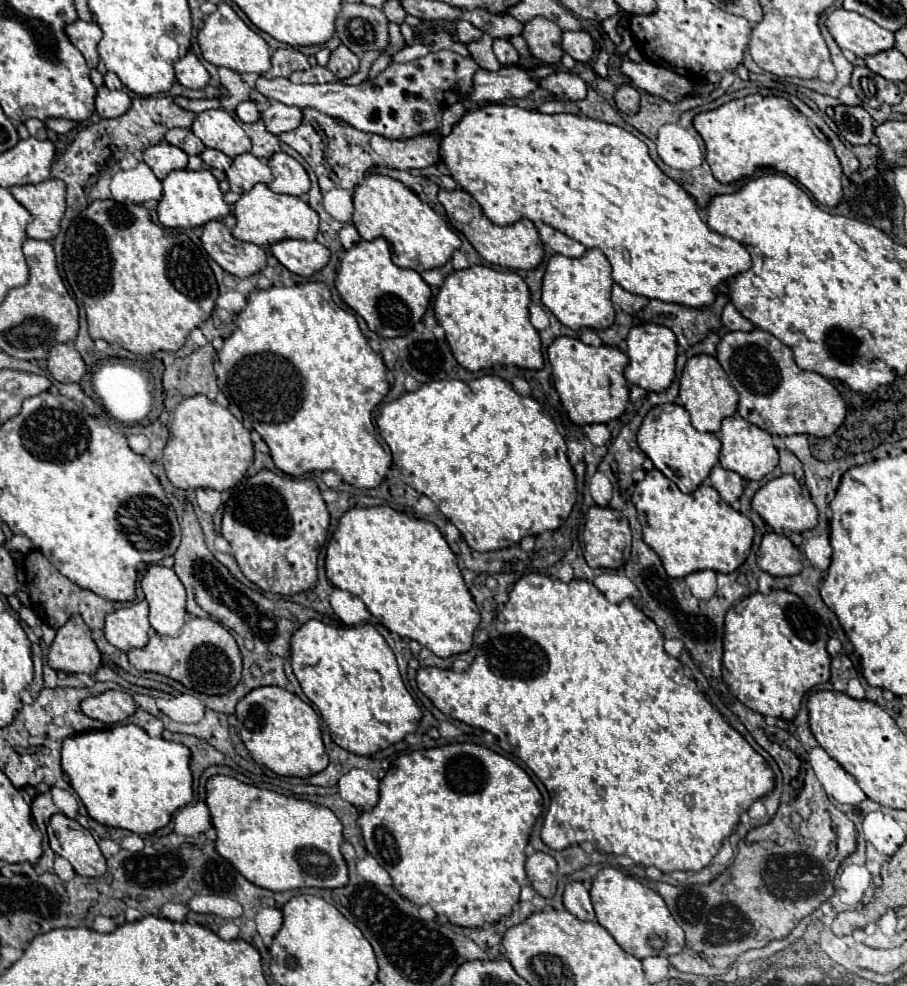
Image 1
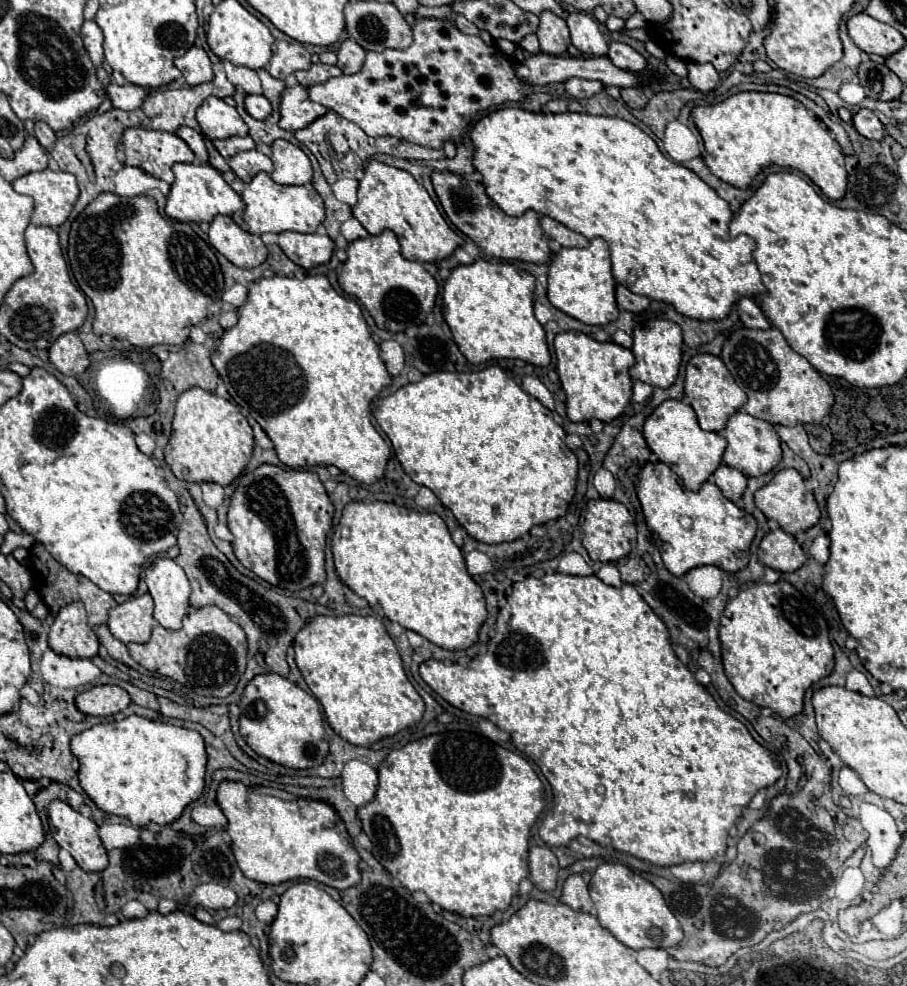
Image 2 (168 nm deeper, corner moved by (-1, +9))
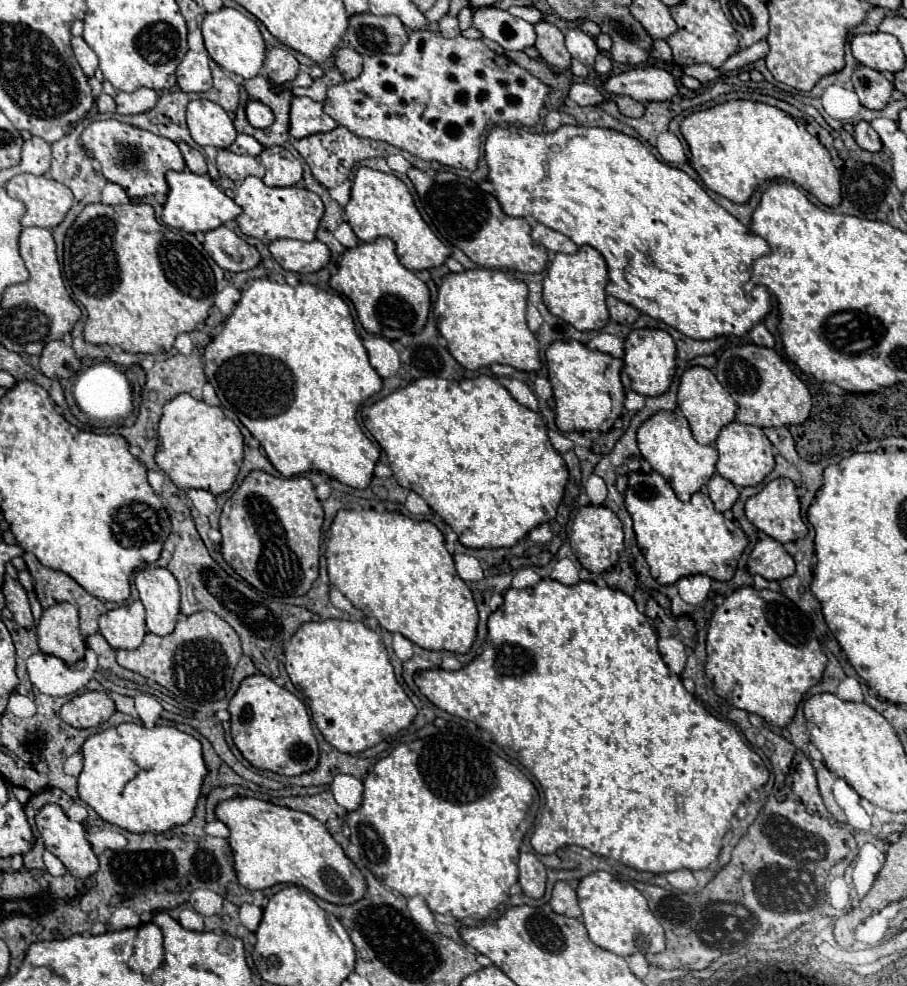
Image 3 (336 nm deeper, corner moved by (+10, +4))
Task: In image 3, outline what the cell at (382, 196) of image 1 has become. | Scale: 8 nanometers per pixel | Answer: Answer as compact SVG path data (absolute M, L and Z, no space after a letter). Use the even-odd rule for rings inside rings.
M358 168L352 182L350 202L344 208L346 222L352 226L354 234L364 242L374 242L378 236L386 236L396 244L396 254L402 266L408 270L428 270L444 264L450 256L450 248L444 246L430 226L422 220L420 212L414 206L414 198L408 192L408 186L394 174L384 174L372 168Z

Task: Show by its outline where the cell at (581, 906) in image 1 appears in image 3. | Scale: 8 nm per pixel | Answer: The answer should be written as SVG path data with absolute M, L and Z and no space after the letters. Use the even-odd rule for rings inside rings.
M556 882L554 890L552 890L552 900L550 906L556 914L562 916L572 916L572 918L580 918L580 908L578 908L578 898L576 892L570 888L568 882Z

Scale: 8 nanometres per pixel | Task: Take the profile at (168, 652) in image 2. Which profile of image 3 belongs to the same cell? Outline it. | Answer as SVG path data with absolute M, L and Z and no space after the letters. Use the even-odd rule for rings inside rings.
M210 610L194 612L190 616L180 616L174 632L170 636L156 636L148 632L144 642L136 650L116 650L116 660L120 666L142 674L170 690L174 696L208 704L222 700L230 688L230 674L242 656L240 638L234 628Z

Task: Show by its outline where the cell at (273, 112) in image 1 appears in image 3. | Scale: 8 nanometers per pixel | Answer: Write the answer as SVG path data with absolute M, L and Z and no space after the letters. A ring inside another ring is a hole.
M292 98L290 108L290 136L292 138L304 138L318 132L328 132L336 128L338 124L324 114L322 102L316 102L312 98Z

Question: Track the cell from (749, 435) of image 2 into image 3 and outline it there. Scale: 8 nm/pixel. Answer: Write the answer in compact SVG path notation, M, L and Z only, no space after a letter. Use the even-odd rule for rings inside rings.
M730 422L722 428L722 432L716 438L716 450L718 450L718 464L716 472L730 480L734 486L756 486L760 484L774 468L774 450L764 434L762 428L742 424L742 422Z

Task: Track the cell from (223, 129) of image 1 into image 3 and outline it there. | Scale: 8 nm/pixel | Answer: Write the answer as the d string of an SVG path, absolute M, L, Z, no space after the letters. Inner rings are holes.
M206 98L192 100L188 104L186 120L188 120L190 136L200 146L228 148L236 138L234 124L228 118L226 110Z

